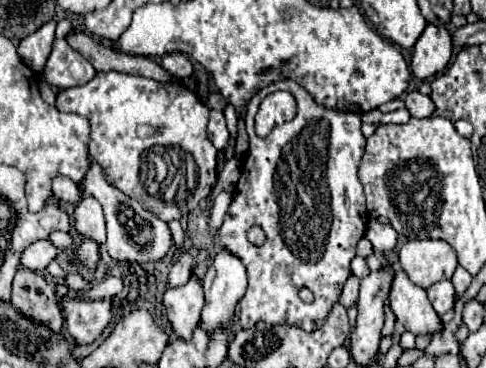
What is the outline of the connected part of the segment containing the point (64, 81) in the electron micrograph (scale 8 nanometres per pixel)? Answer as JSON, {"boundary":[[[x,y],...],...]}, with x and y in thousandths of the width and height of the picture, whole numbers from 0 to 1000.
{"boundary":[[[130,46],[117,63],[117,101],[109,117],[109,139],[88,193],[97,226],[121,242],[163,236],[163,231],[183,226],[195,209],[191,177],[175,155],[167,155],[158,139],[150,139],[134,111],[146,79],[150,79],[146,46]]]}

